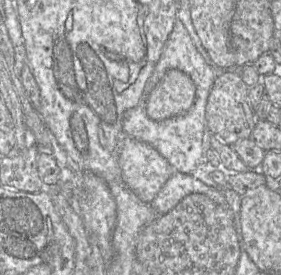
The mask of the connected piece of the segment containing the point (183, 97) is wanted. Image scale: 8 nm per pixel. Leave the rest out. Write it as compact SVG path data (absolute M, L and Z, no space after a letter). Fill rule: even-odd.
M178 69L168 70L146 95L147 115L162 121L186 113L194 104L196 87L192 79Z

